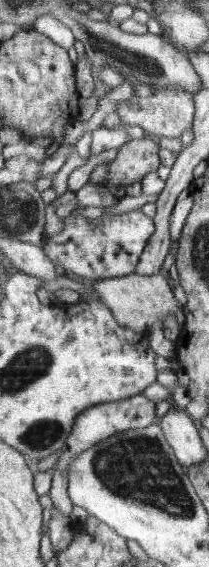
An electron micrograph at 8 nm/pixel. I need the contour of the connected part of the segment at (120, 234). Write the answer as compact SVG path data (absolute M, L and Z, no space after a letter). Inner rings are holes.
M141 209L110 215L104 213L101 222L83 214L69 214L62 219L64 229L54 236L44 238L44 252L61 271L70 271L85 279L111 279L136 273L141 256L149 240L156 233L154 219L145 216Z

